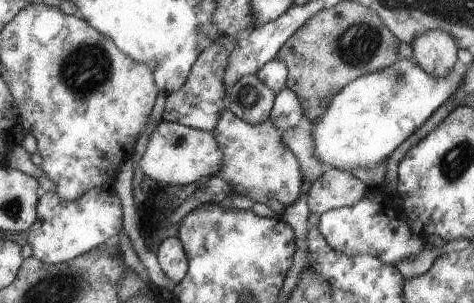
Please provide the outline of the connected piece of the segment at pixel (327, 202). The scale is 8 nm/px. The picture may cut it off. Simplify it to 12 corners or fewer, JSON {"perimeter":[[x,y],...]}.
{"perimeter":[[325,167],[312,182],[310,212],[357,204],[368,186],[351,171]]}

